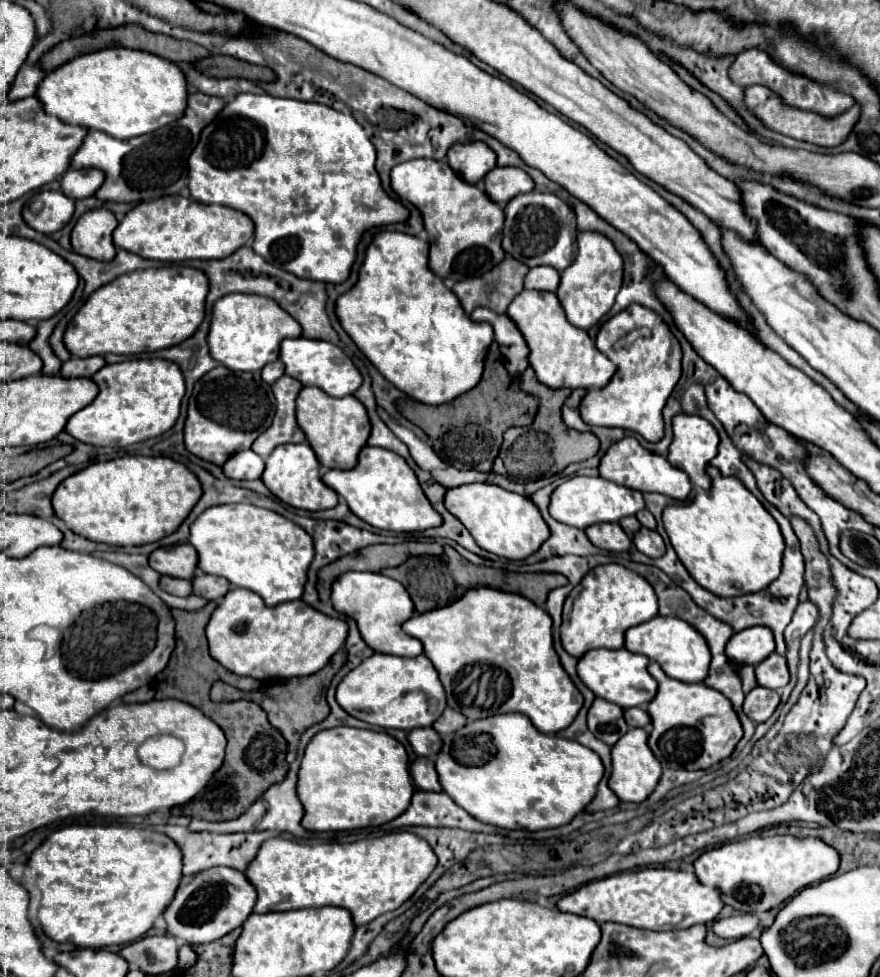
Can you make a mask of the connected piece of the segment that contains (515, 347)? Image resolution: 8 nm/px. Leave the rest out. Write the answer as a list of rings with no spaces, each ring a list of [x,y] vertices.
[[[477,307],[471,317],[475,321],[485,321],[485,323],[493,323],[495,329],[495,341],[499,345],[499,351],[503,353],[503,357],[507,359],[507,371],[511,377],[519,377],[527,367],[527,345],[523,335],[519,333],[519,329],[515,327],[515,323],[507,317],[507,315],[497,315],[491,309],[483,309]]]

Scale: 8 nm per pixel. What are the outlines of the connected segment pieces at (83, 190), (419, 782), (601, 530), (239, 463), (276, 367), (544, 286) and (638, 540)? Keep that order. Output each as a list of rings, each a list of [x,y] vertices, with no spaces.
[[[69,169],[61,179],[61,193],[79,201],[95,195],[103,183],[103,173],[97,169]]]
[[[417,757],[411,763],[409,771],[411,771],[413,785],[417,789],[423,789],[423,791],[441,791],[441,785],[437,781],[437,771],[435,771],[435,765],[433,765],[431,759]]]
[[[597,523],[585,529],[589,541],[603,551],[629,551],[631,539],[619,523]]]
[[[239,451],[237,455],[229,457],[223,465],[223,473],[229,479],[259,479],[263,473],[263,459],[253,451]]]
[[[277,359],[277,361],[273,361],[273,363],[269,363],[269,365],[261,371],[261,375],[263,375],[265,383],[275,383],[283,373],[285,373],[285,371],[283,371],[283,363],[281,363],[279,359]]]
[[[533,267],[525,275],[525,289],[555,291],[557,285],[559,285],[559,271],[553,271],[551,267]]]
[[[641,527],[641,529],[635,533],[633,543],[635,543],[635,547],[637,547],[641,553],[645,553],[645,555],[651,557],[651,559],[657,559],[657,557],[665,555],[663,537],[661,537],[657,531],[651,531],[651,529]]]

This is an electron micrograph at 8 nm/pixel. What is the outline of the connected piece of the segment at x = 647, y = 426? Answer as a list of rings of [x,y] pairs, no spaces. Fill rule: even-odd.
[[[631,305],[629,309],[623,309],[603,323],[597,333],[595,347],[617,365],[617,371],[605,387],[587,391],[579,405],[581,419],[591,427],[597,425],[629,429],[639,433],[643,439],[657,443],[663,437],[663,405],[681,377],[681,347],[675,335],[657,313],[641,305]],[[637,327],[649,327],[653,331],[653,337],[635,341],[631,347],[623,349],[623,353],[613,351],[613,343]]]

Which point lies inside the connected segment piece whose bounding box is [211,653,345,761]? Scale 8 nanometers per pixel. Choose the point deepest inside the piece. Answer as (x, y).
(292, 705)

